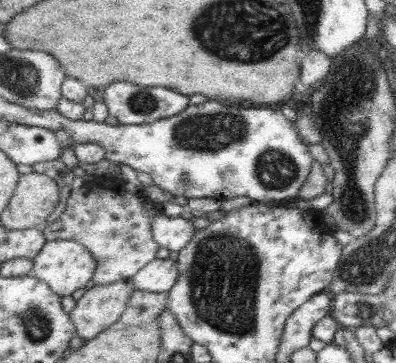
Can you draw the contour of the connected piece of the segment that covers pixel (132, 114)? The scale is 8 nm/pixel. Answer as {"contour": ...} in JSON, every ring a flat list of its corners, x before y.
{"contour":[[116,81,102,89,103,100,108,104,110,115,124,125,153,124,155,121,176,115,188,107,188,96,166,86,144,87,128,81]]}

